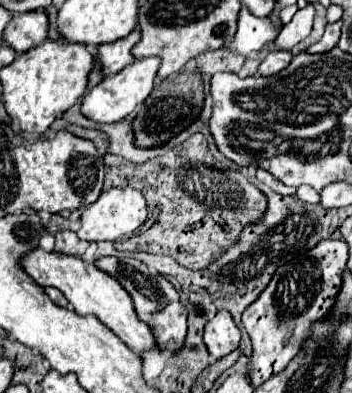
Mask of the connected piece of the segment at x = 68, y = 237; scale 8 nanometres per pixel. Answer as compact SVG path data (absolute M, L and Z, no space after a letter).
M62 231L56 235L56 251L66 255L82 255L88 247L88 241L82 241L72 231Z

